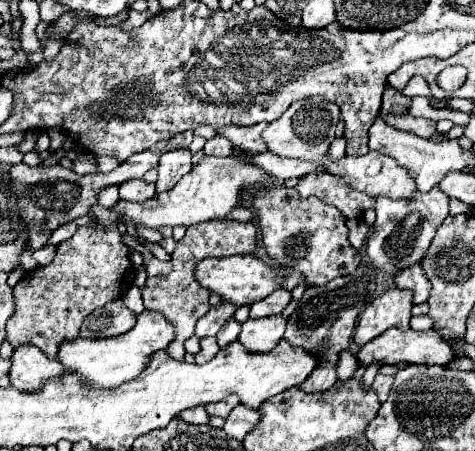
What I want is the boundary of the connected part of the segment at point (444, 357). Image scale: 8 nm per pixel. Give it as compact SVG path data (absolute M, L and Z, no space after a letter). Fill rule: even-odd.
M397 327L385 331L377 339L371 339L363 345L357 359L363 367L367 367L371 361L383 361L385 365L397 365L397 363L425 363L425 365L449 365L453 361L453 349L437 331L399 331Z

